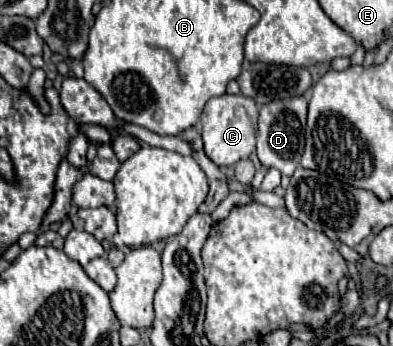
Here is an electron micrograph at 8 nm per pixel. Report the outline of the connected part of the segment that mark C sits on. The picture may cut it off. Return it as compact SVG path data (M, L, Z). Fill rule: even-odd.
M219 95L207 101L203 115L203 143L207 157L219 167L231 167L241 159L249 159L255 151L255 133L257 133L257 105L245 95Z

